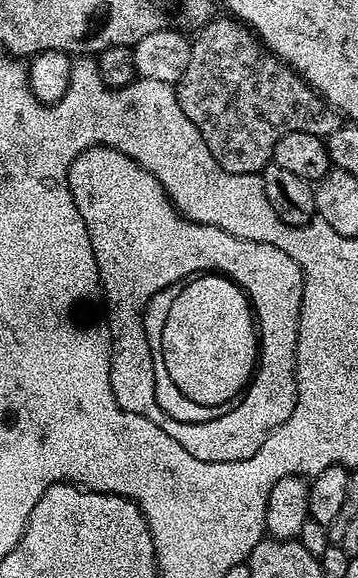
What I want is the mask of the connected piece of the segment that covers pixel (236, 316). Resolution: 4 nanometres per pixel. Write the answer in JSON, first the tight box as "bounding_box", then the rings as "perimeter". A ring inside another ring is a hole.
{"bounding_box":[66,145,302,461],"perimeter":[[[94,145],[91,149],[85,149],[75,161],[70,165],[70,170],[66,176],[66,181],[70,184],[70,199],[73,201],[76,211],[80,215],[80,219],[84,219],[84,227],[88,227],[88,239],[92,239],[92,255],[96,255],[96,267],[98,268],[98,277],[102,280],[101,296],[104,298],[104,316],[106,322],[110,325],[110,382],[112,383],[112,395],[116,395],[116,403],[123,411],[132,411],[132,415],[144,415],[144,419],[149,421],[166,422],[169,433],[174,433],[174,437],[178,437],[178,441],[182,441],[182,445],[192,450],[193,453],[198,453],[198,457],[218,457],[219,459],[226,459],[234,461],[246,457],[246,454],[252,453],[257,449],[259,442],[266,437],[266,429],[271,429],[271,426],[277,425],[278,421],[286,418],[286,413],[290,413],[290,405],[294,405],[294,393],[296,392],[296,383],[290,378],[290,353],[294,350],[294,317],[298,317],[298,301],[302,298],[302,269],[293,257],[289,257],[284,249],[269,245],[268,243],[256,243],[255,241],[241,241],[236,235],[228,235],[228,231],[224,231],[215,225],[201,225],[198,221],[192,221],[189,217],[183,215],[176,208],[173,201],[170,200],[170,194],[167,193],[165,185],[158,180],[154,174],[148,172],[146,168],[138,162],[133,161],[128,155],[124,155],[118,149],[113,149],[111,145]],[[193,273],[206,273],[203,277],[194,277],[187,285],[180,286],[177,281],[182,281],[185,277],[190,277]],[[214,273],[223,273],[226,277],[231,277],[238,285],[243,285],[246,289],[241,289],[238,285],[233,285],[226,277],[217,277]],[[160,289],[166,289],[172,293],[162,309],[160,315],[160,323],[144,323],[144,310],[147,303],[152,299],[152,295]],[[247,296],[253,301],[258,301],[258,313],[261,314],[263,332],[266,333],[266,349],[264,350],[262,373],[260,375],[259,385],[254,385],[254,389],[250,389],[250,401],[246,401],[246,405],[242,405],[242,409],[238,409],[238,413],[230,413],[230,417],[222,417],[222,421],[210,421],[210,425],[180,425],[177,426],[177,418],[195,418],[209,419],[215,418],[216,415],[221,415],[229,410],[234,403],[234,398],[238,396],[239,390],[242,387],[242,381],[246,381],[246,369],[250,369],[250,353],[254,353],[254,337],[250,337],[250,317],[246,317],[246,305],[242,305],[242,300]],[[146,329],[156,329],[154,333],[158,335],[158,341],[152,341],[148,345],[148,335]],[[153,355],[160,357],[160,365],[162,371],[168,375],[168,379],[172,381],[172,389],[178,389],[180,395],[160,395],[160,400],[156,399],[155,375]],[[196,363],[200,367],[204,367],[206,371],[206,363],[208,367],[214,363],[222,369],[222,365],[236,365],[234,367],[234,377],[236,377],[236,387],[230,395],[218,395],[218,393],[200,393],[200,385],[194,391],[190,391],[188,387],[184,389],[180,375],[194,375],[196,377]]]}

